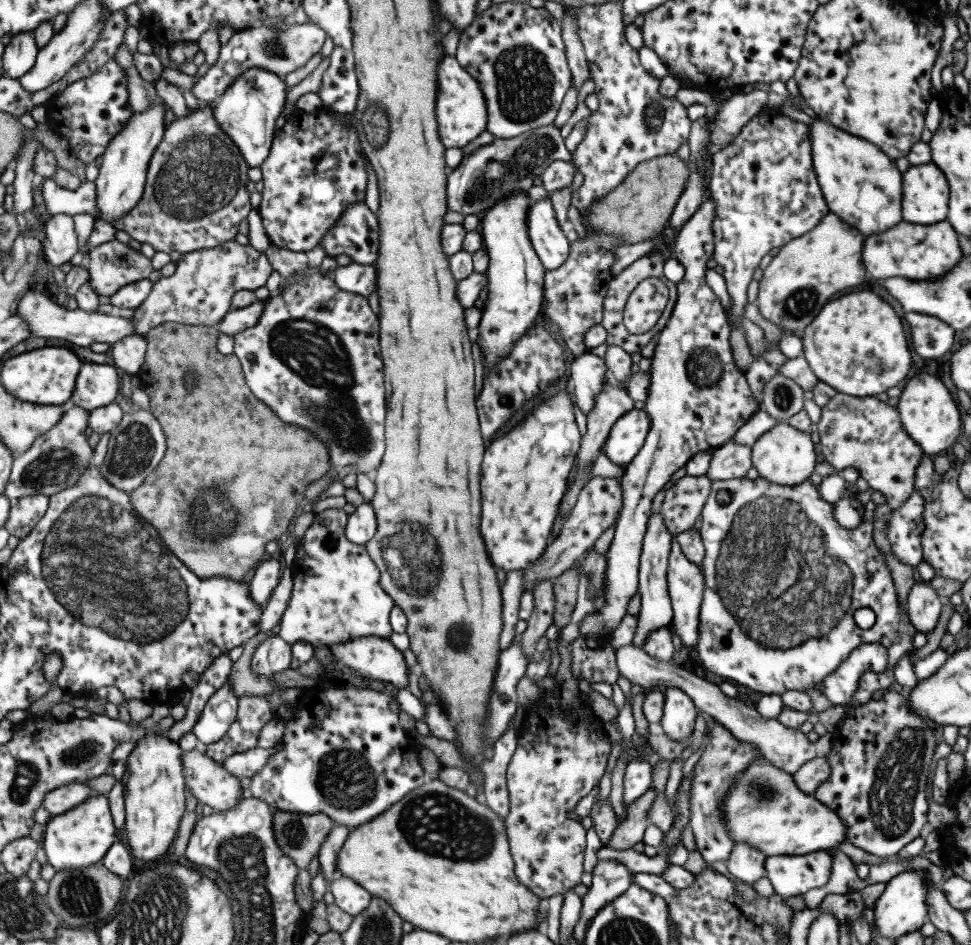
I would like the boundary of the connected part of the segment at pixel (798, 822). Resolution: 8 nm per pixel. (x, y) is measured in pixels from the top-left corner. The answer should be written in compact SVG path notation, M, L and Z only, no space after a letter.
M759 756L748 768L737 774L735 782L731 783L731 790L721 800L721 809L733 843L746 843L759 848L768 857L829 851L838 848L839 844L847 839L846 823L843 823L842 818L816 800L812 794L802 792L794 782L792 773L776 768L765 756Z

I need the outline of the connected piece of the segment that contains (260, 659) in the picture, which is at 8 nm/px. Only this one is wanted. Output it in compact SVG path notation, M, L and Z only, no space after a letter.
M273 631L256 647L251 658L252 673L272 677L277 672L290 669L291 644Z

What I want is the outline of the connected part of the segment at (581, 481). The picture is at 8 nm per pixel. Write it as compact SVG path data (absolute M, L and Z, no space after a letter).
M609 376L609 378L605 380L601 390L602 392L598 394L598 398L596 399L596 402L594 402L594 408L590 410L590 414L587 416L588 428L586 434L581 438L581 447L578 452L578 465L574 485L570 487L570 490L565 493L561 500L559 510L564 514L568 514L571 511L571 508L577 501L580 490L582 490L582 487L588 482L590 468L592 468L594 460L600 456L600 452L602 452L602 448L611 432L611 429L614 427L614 424L620 417L624 416L624 414L627 414L630 410L638 407L635 401L631 400L630 396L628 396L624 389L618 388L618 384L612 376Z

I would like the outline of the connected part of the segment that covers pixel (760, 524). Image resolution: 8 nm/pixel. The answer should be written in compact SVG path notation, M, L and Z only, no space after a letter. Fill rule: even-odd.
M758 477L756 480L748 480L748 478L730 479L730 480L713 480L711 481L711 491L704 503L702 515L702 528L699 530L702 543L705 547L705 555L701 564L704 575L704 592L700 611L699 620L699 639L697 650L703 666L708 671L724 677L728 680L733 679L740 684L745 685L760 694L784 694L790 690L807 691L813 688L814 684L820 683L826 679L851 652L861 646L861 644L879 644L887 650L887 668L882 674L876 672L866 672L857 691L851 696L849 702L849 710L855 709L861 704L871 701L871 694L877 690L887 689L890 684L895 681L894 670L896 663L903 657L915 650L912 639L917 633L916 627L909 619L909 612L903 609L900 599L897 595L896 585L894 584L891 570L886 562L885 555L876 546L873 540L874 528L874 512L876 512L876 504L870 499L865 504L863 521L858 524L856 529L848 530L842 528L834 518L834 507L822 498L818 486L810 483L810 478L802 481L800 484L792 486L782 486L774 484L769 480ZM718 490L727 490L732 494L732 501L728 505L718 505L716 501L716 492ZM860 608L871 608L875 612L875 623L872 628L864 630L858 628L854 622L854 613Z

